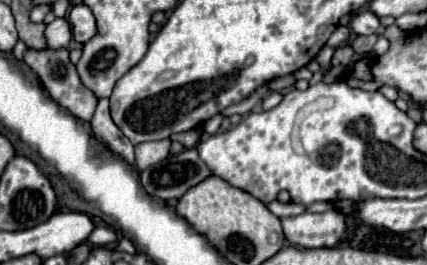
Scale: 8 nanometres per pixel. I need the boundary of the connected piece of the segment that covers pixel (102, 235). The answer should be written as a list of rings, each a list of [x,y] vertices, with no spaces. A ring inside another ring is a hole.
[[[97,226],[87,239],[87,242],[89,245],[106,246],[117,240],[117,234],[112,228],[107,226]]]

